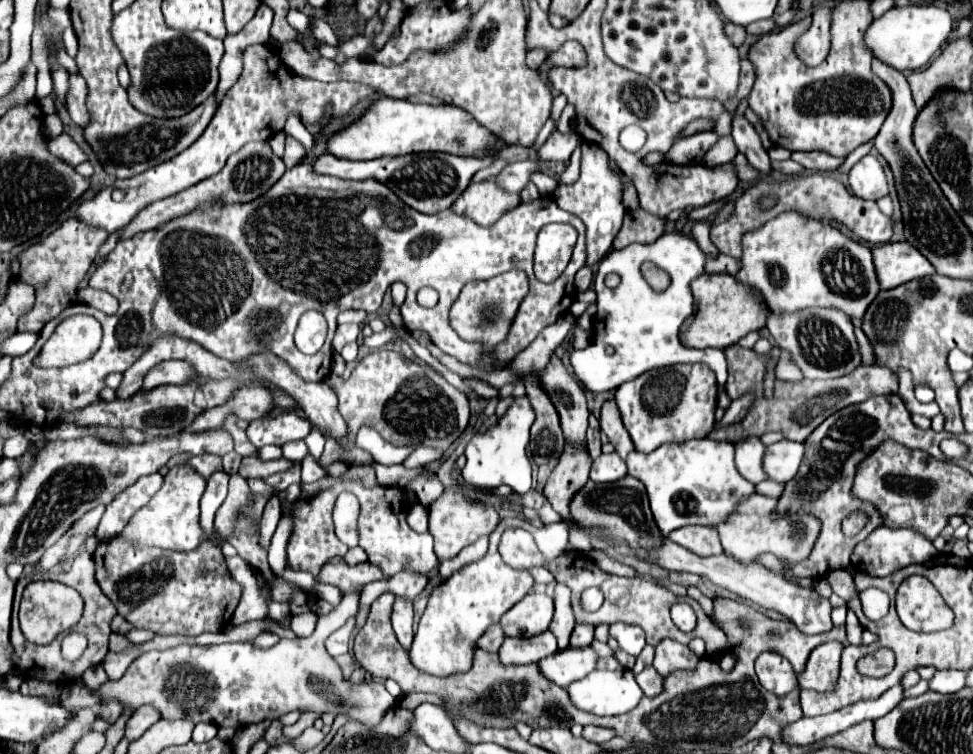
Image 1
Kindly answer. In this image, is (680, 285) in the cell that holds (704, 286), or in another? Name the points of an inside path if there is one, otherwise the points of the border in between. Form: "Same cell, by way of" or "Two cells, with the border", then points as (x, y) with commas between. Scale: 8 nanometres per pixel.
Two cells, with the border (706, 273), (692, 282), (691, 289), (695, 298), (695, 314), (690, 319), (687, 319), (680, 328), (679, 337), (688, 348), (724, 349)

